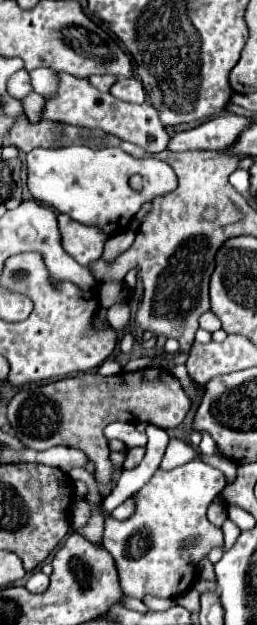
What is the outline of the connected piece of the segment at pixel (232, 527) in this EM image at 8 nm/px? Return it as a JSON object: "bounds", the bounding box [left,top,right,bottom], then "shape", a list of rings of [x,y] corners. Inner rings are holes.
{"bounds":[221,519,241,551],"shape":[[[229,519],[223,523],[223,527],[221,527],[221,529],[223,529],[223,535],[225,535],[223,551],[229,551],[229,549],[233,547],[233,543],[235,543],[235,539],[239,537],[239,533],[241,533],[241,531],[239,531],[239,529],[237,529],[237,525],[235,525],[233,521],[229,521]]]}

